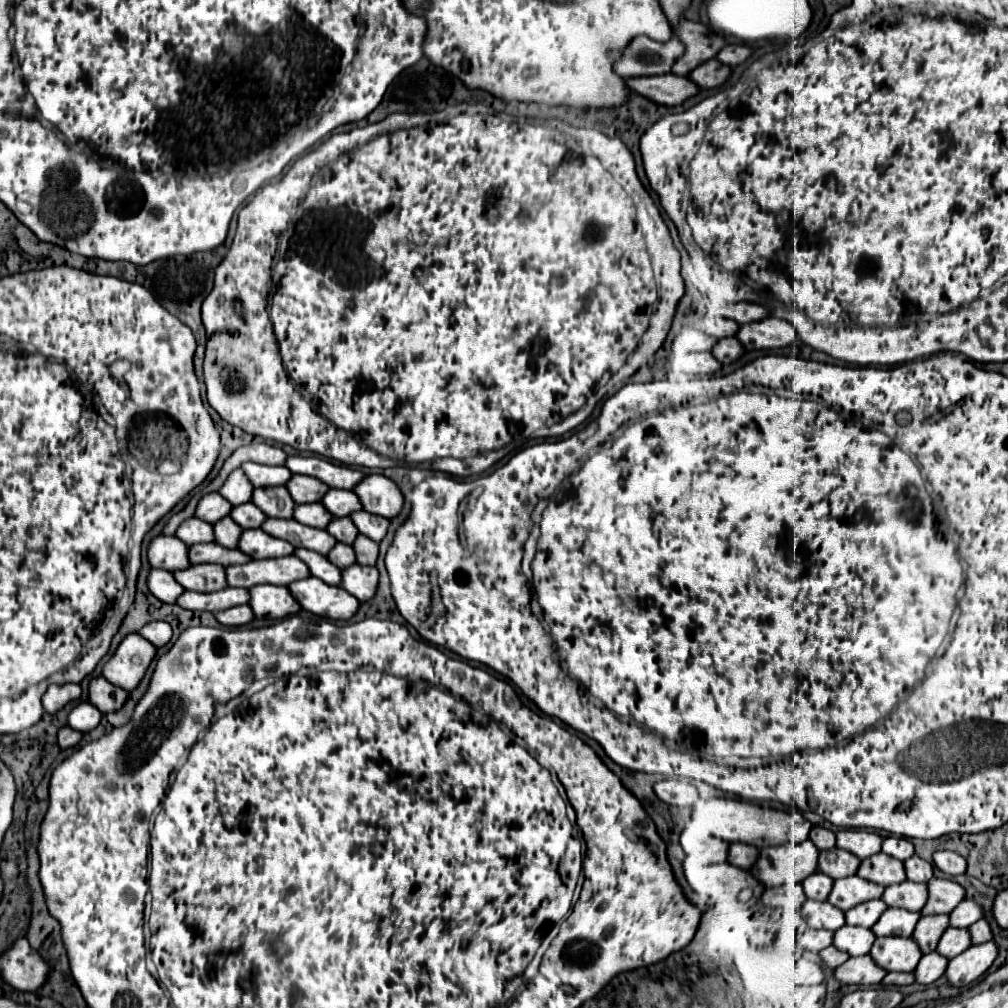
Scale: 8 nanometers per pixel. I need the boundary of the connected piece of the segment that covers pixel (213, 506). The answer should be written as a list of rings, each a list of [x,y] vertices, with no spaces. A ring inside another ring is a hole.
[[[210,493],[200,499],[198,509],[196,509],[196,517],[214,525],[216,521],[228,517],[230,511],[232,511],[232,505],[220,493]]]

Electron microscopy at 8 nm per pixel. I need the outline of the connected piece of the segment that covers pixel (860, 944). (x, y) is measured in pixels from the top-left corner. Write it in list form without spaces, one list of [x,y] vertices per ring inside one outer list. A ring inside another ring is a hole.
[[[844,925],[834,933],[834,945],[840,951],[850,953],[852,957],[854,955],[868,955],[874,945],[874,939],[876,939],[876,935],[864,927]]]

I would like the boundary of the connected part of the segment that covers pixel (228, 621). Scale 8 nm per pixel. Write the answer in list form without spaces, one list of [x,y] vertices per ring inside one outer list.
[[[238,605],[238,607],[230,607],[226,611],[216,613],[216,619],[226,627],[242,627],[254,619],[254,613],[248,605]]]

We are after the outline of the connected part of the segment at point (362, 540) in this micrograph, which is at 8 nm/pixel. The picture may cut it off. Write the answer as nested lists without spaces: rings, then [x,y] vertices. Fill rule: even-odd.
[[[358,535],[356,543],[354,543],[354,551],[356,551],[356,557],[358,557],[360,565],[376,565],[378,545],[372,543],[372,539],[368,539],[364,535]]]

